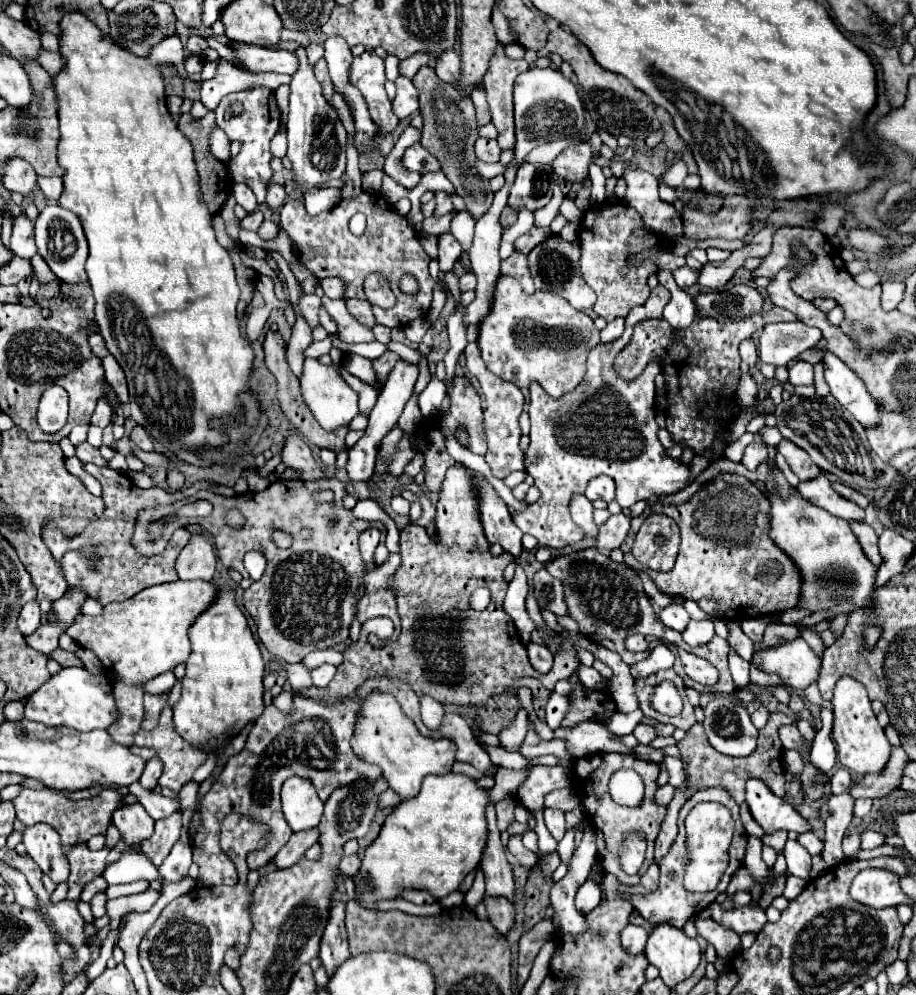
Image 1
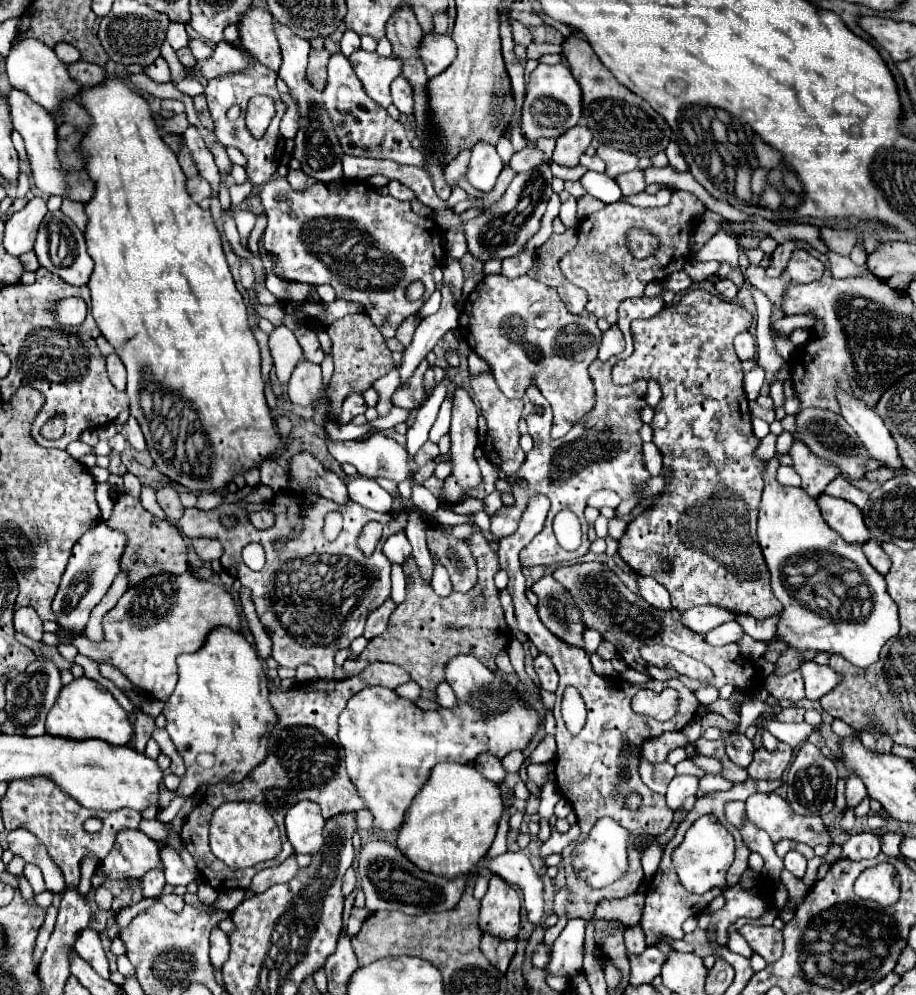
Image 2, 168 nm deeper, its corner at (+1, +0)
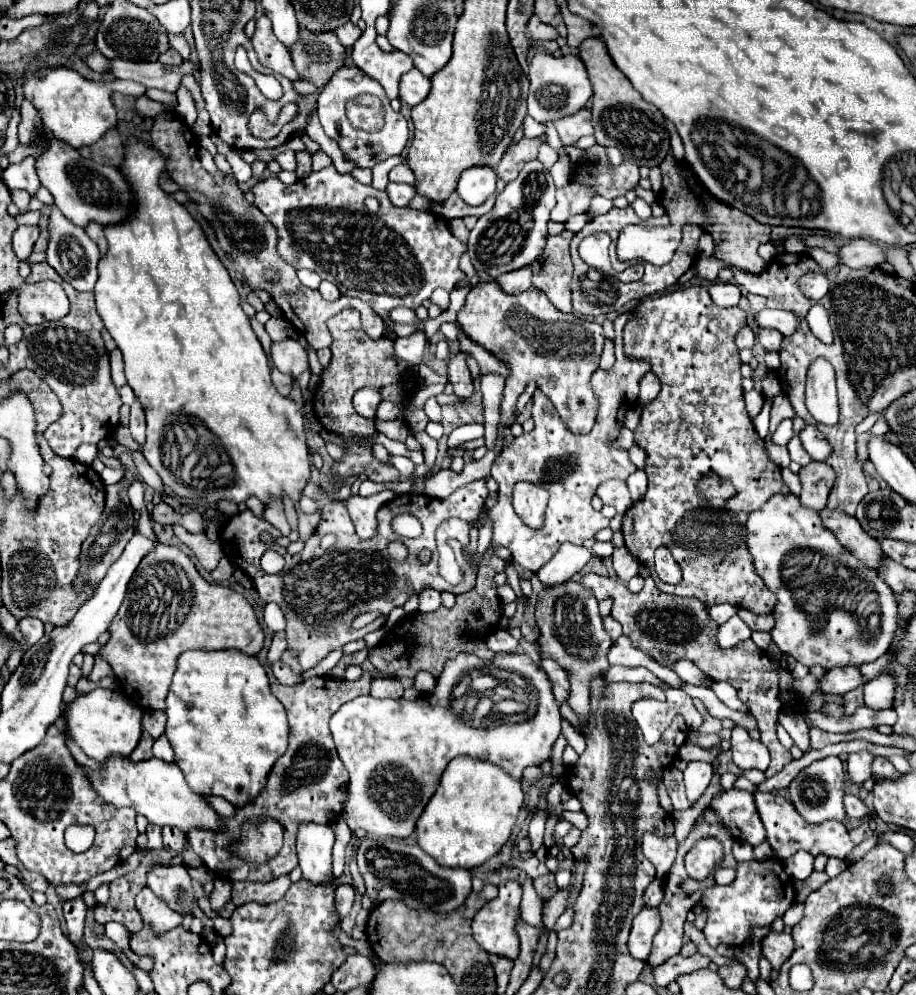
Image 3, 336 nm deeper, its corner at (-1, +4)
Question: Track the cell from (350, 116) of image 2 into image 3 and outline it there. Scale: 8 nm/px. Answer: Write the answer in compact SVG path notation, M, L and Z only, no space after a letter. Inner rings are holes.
M341 66L331 76L331 80L319 92L317 112L319 112L319 120L321 120L321 126L323 126L325 134L331 136L331 138L335 138L339 142L345 158L353 160L359 168L373 168L377 162L401 154L405 150L405 146L407 146L407 140L409 140L407 120L403 118L401 112L395 112L389 106L389 100L385 98L385 92L383 92L381 84L377 84L377 80L365 76L365 72L357 70L357 66ZM361 94L373 94L373 96L381 98L381 102L383 102L383 108L385 108L385 126L381 130L377 130L377 132L359 130L359 128L351 126L351 122L347 120L347 112L345 112L347 102L351 102L353 98L357 98Z

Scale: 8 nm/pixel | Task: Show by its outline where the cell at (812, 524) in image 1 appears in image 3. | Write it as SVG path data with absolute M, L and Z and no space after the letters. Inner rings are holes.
M773 494L749 516L747 532L747 544L755 570L779 600L773 612L775 628L771 630L771 636L783 654L791 654L805 666L821 664L829 670L833 666L861 666L865 662L875 662L889 650L897 620L895 592L887 586L879 572L875 572L875 568L867 568L839 544L833 532L823 526L819 512L805 508L795 494Z

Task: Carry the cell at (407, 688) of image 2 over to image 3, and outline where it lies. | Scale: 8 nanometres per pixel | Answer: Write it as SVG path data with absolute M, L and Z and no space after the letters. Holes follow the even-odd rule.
M379 676L373 680L373 688L371 694L375 698L401 698L403 694L403 684L397 678L387 678L387 676Z

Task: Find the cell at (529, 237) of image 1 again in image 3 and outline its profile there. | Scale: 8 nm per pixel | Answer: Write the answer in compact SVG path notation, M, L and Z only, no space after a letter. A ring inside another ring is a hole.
M523 266L519 270L513 272L505 272L497 278L497 282L501 284L501 288L505 288L505 292L509 294L517 294L517 292L525 292L531 286L531 266Z

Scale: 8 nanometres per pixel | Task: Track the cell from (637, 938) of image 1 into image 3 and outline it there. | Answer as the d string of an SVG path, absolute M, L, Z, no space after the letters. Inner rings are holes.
M643 908L635 920L629 934L629 952L637 960L647 960L651 952L651 940L659 928L657 908Z

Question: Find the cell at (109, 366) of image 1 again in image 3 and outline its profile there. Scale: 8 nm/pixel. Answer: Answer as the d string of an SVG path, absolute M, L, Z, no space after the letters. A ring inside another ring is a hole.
M119 348L109 352L109 358L111 358L111 380L117 388L121 388L121 386L127 384L127 380L125 380L125 374L123 374L123 358L121 358Z

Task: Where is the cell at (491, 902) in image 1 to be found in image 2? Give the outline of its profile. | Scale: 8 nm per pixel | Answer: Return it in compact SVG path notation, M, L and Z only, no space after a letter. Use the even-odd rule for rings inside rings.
M483 936L481 940L481 952L485 958L495 964L503 974L507 972L507 966L515 954L515 940L499 940L493 936Z

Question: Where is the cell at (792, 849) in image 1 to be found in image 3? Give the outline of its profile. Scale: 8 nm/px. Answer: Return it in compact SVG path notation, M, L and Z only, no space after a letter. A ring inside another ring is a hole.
M799 850L791 858L783 860L783 868L791 878L805 880L813 872L813 856L805 850Z

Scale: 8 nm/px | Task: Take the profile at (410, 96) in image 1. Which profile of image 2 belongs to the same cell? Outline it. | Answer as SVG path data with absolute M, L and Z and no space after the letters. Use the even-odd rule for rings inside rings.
M399 76L391 84L393 104L399 108L401 114L413 114L413 88L405 76Z

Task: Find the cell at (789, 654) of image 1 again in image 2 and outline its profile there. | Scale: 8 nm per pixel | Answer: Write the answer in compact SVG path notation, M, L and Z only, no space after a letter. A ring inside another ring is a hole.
M815 662L801 664L801 674L805 678L805 690L809 700L819 700L841 682L841 676L831 666L819 666Z

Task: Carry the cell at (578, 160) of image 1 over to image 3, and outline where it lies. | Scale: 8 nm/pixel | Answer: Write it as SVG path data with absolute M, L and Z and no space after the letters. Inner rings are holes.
M583 108L581 112L577 112L573 116L567 116L565 120L555 120L553 124L559 132L563 146L575 146L579 142L579 138L593 134L591 112L587 108Z

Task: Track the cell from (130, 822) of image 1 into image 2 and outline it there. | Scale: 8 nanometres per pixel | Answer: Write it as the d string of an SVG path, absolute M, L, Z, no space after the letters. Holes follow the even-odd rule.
M125 830L117 836L117 842L103 866L91 878L91 888L97 890L103 882L117 878L143 878L151 868L165 870L155 840L145 836L141 830Z

